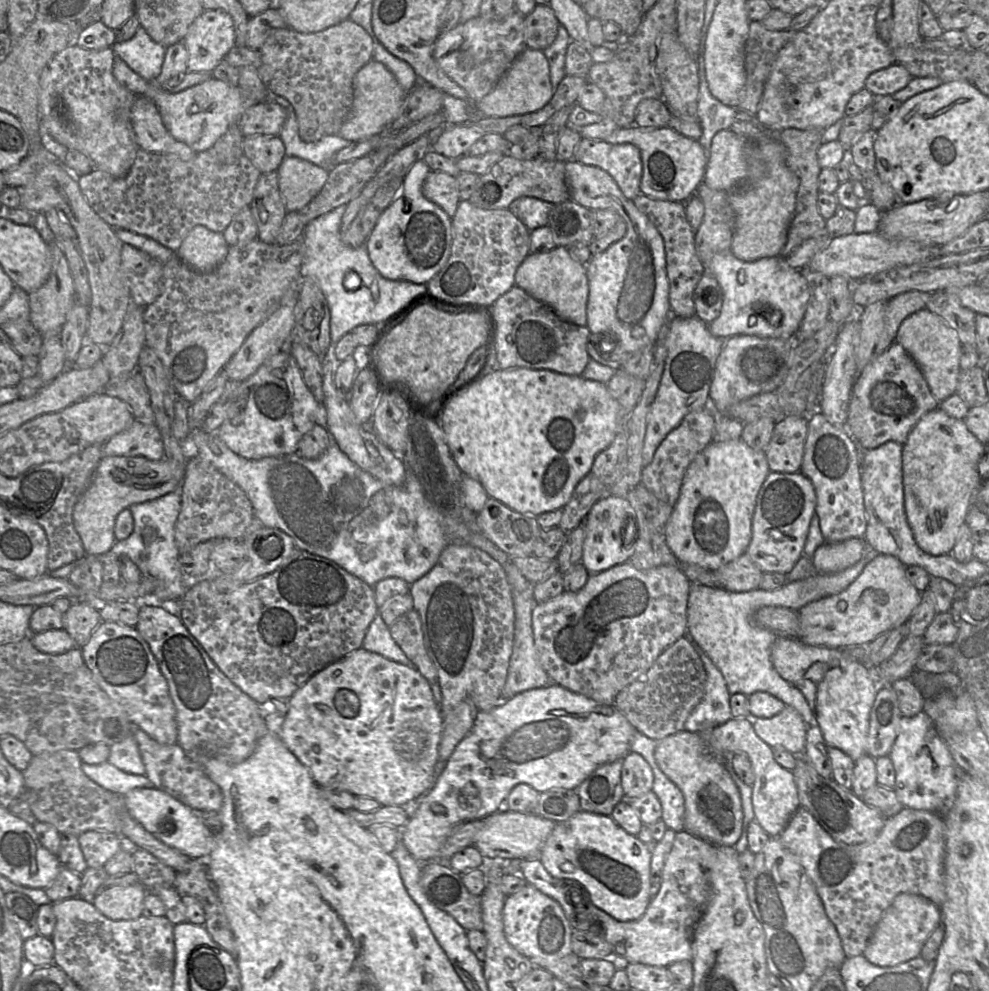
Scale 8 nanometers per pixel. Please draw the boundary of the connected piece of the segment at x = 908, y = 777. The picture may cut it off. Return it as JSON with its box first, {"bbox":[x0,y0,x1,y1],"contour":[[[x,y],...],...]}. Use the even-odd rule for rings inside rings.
{"bbox":[888,711,965,815],"contour":[[[924,711],[913,717],[902,716],[897,738],[888,756],[896,773],[894,790],[905,807],[940,815],[951,809],[965,771],[954,761],[947,744]]]}

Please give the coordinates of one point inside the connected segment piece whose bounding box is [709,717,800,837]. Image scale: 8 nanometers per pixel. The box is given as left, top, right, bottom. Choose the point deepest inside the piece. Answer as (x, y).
(775, 799)

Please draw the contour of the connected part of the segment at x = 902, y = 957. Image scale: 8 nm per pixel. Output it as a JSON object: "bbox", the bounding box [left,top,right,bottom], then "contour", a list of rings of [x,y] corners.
{"bbox":[863,893,941,967],"contour":[[[910,893],[897,895],[884,911],[870,937],[863,955],[880,967],[892,967],[920,956],[931,933],[941,925],[940,908],[923,896]]]}

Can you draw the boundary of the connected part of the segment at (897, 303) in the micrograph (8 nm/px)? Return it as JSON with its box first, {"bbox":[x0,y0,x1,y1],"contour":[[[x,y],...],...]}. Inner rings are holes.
{"bbox":[885,291,927,340],"contour":[[[910,291],[900,294],[887,302],[885,325],[889,336],[895,340],[901,323],[912,314],[925,309],[927,294]]]}

